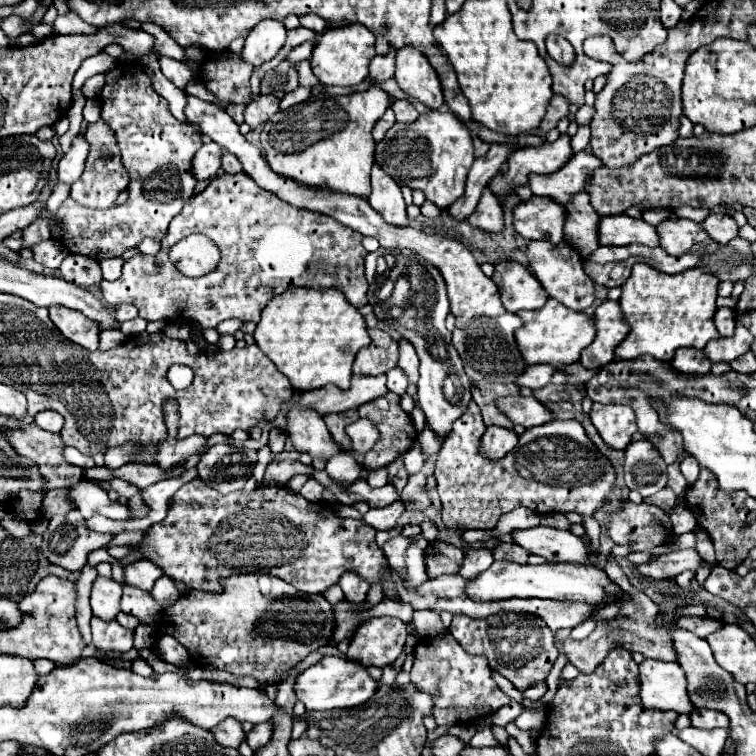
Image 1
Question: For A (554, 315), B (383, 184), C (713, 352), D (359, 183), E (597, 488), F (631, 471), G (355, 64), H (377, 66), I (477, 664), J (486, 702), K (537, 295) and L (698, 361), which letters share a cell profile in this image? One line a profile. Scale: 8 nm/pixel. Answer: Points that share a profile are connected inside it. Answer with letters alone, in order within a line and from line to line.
A
B
C
D
E
F
G
H
I J
K
L

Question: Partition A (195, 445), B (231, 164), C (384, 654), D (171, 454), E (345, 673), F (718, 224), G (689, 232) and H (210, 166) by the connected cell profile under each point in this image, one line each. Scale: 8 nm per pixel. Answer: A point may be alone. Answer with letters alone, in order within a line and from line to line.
A D
B
C
E
F
G
H

